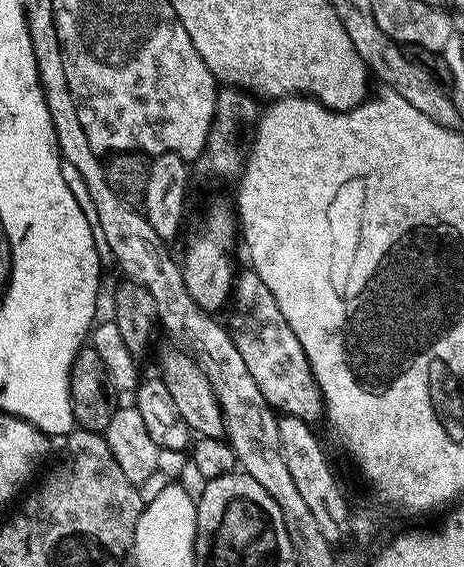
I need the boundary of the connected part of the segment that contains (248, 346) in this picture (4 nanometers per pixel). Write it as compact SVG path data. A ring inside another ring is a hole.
M253 270L241 271L236 278L228 327L235 347L242 355L250 376L258 384L269 406L285 415L300 418L309 424L323 417L324 402L317 381L313 378L309 358L294 330L286 322L268 285Z

